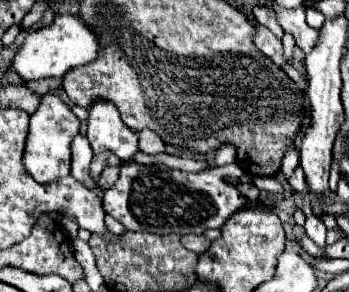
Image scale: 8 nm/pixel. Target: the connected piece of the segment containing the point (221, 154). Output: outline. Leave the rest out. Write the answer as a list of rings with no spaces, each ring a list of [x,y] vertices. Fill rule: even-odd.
[[[230,143],[222,145],[222,147],[216,151],[214,161],[216,161],[216,165],[228,165],[228,163],[234,163],[234,161],[236,161],[236,149],[234,149],[234,145],[230,145]]]

